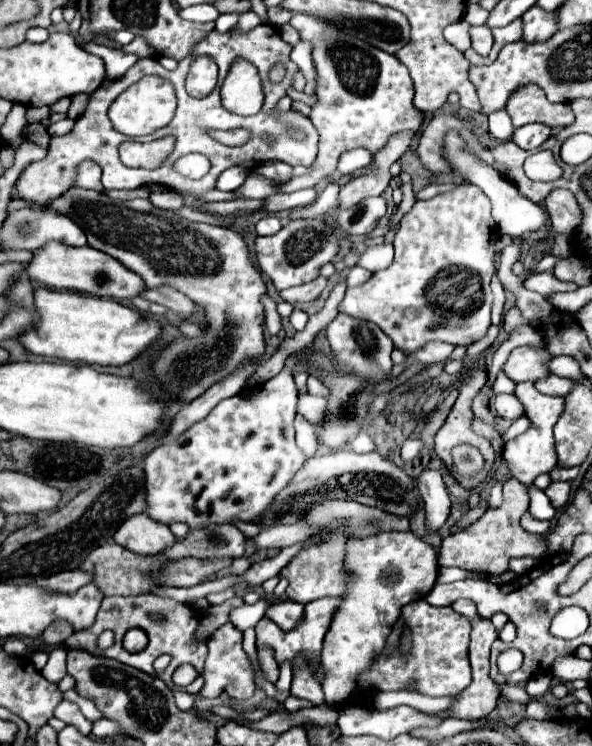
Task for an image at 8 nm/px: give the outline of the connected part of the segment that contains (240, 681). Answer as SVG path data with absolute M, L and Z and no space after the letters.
M232 624L220 626L208 640L208 658L204 666L204 686L200 690L200 696L204 698L218 698L222 692L228 692L230 698L236 700L246 700L254 694L254 678L252 678L252 668L250 662L242 650L242 632L236 630Z

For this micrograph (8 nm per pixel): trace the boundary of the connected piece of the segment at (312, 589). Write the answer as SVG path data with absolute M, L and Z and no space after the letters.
M334 536L330 540L326 540L320 546L312 546L308 550L302 550L298 556L294 556L294 560L290 560L284 568L282 568L282 576L288 578L288 588L286 594L290 600L306 604L324 596L342 596L344 588L346 588L346 570L344 570L344 544L346 544L348 536Z

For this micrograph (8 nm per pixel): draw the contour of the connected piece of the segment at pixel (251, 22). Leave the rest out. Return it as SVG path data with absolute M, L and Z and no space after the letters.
M250 10L250 12L246 12L246 14L240 14L240 20L238 20L238 24L232 28L234 32L246 32L246 30L252 30L252 28L256 28L260 24L260 18Z

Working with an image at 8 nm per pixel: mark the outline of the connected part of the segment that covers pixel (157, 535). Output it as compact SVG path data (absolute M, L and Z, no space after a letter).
M142 512L126 518L118 526L114 540L126 550L146 556L146 554L158 554L166 546L170 546L170 542L174 542L174 534L166 524Z

